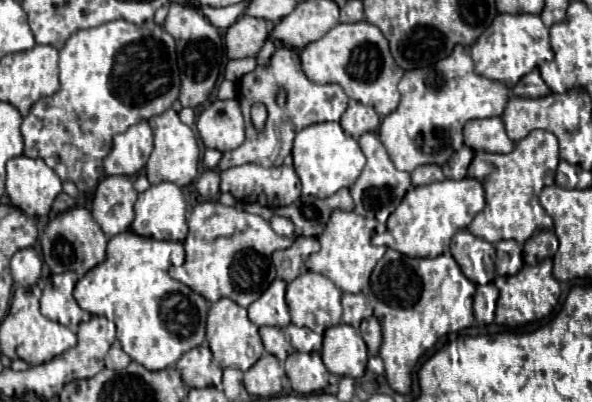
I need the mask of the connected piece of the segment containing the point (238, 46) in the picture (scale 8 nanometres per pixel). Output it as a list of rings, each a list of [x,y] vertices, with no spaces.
[[[240,16],[226,31],[226,52],[230,60],[256,58],[268,40],[266,22],[252,16]]]

